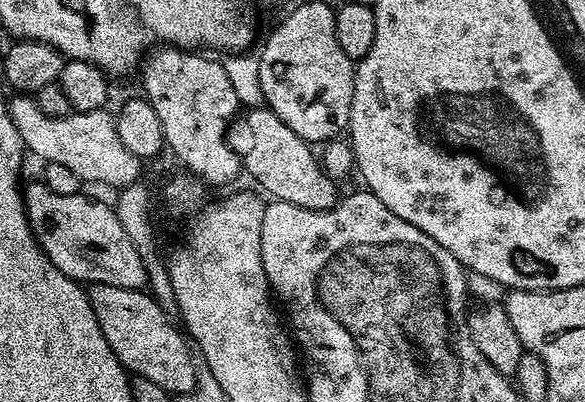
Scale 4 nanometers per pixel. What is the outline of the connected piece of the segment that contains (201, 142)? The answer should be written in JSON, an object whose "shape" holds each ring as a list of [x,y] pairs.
{"shape":[[[174,46],[152,51],[141,68],[142,95],[161,118],[163,142],[169,152],[171,148],[172,154],[204,185],[227,184],[241,176],[239,155],[227,141],[227,129],[240,111],[239,92],[217,61],[199,55],[207,54]]]}

